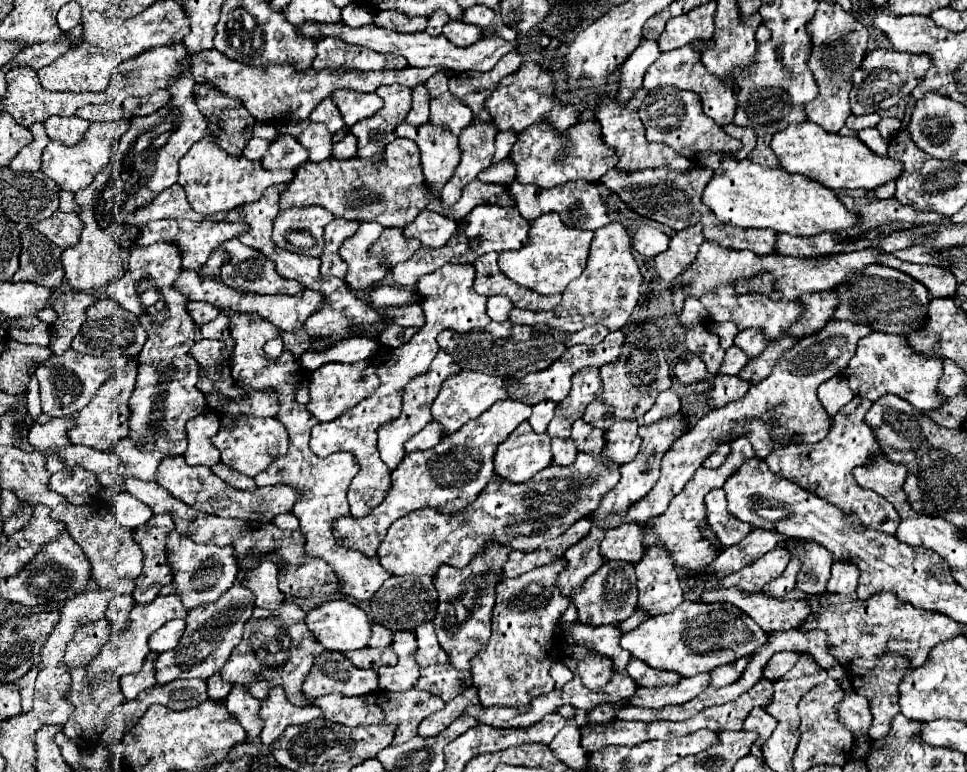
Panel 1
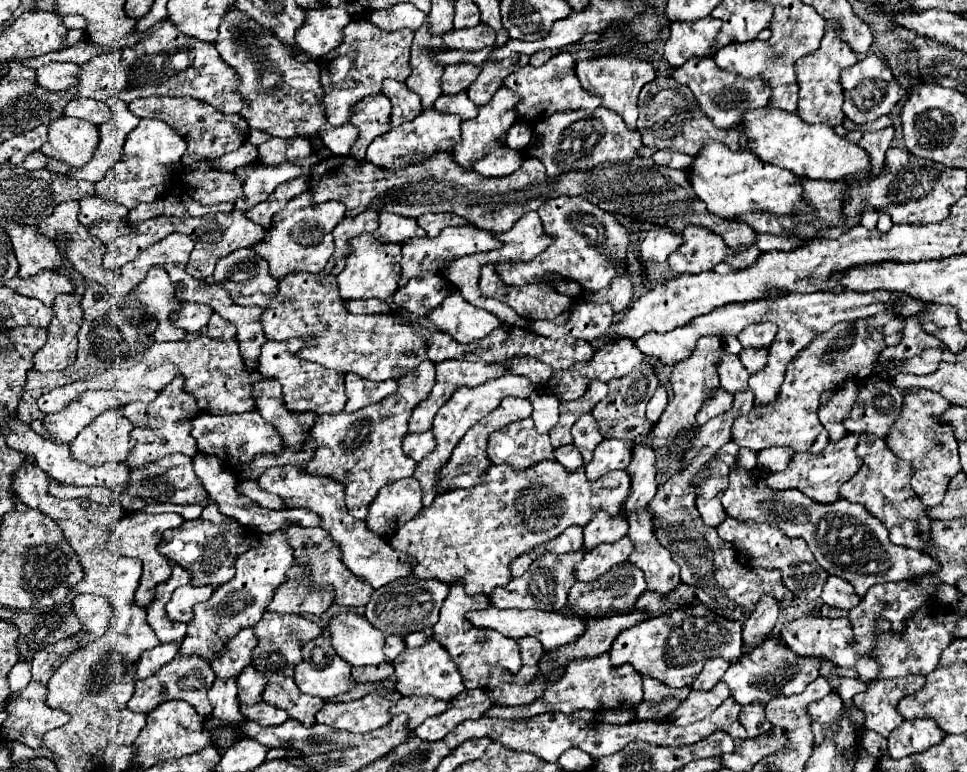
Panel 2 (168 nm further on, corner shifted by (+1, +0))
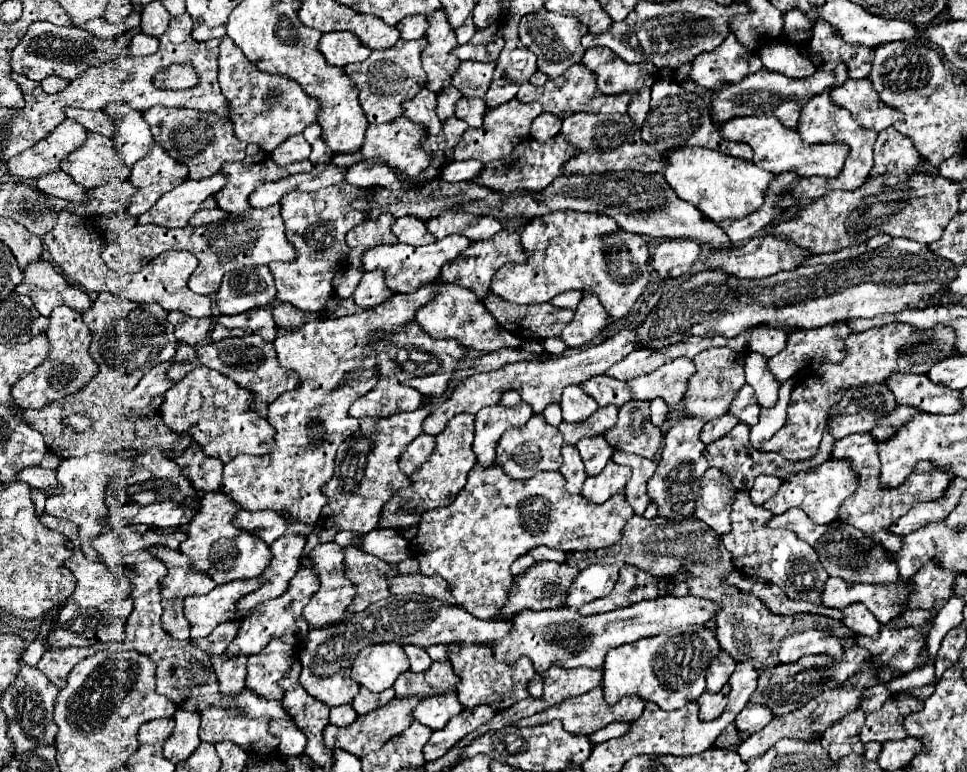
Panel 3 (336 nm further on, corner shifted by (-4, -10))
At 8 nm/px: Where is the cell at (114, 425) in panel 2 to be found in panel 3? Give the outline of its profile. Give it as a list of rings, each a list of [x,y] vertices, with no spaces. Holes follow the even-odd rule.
[[[120,450],[120,452],[90,452],[86,456],[76,456],[76,458],[66,458],[58,466],[58,482],[62,484],[62,492],[58,496],[50,496],[46,500],[46,512],[58,518],[68,518],[80,528],[80,540],[82,540],[82,550],[86,558],[96,560],[98,554],[92,548],[92,540],[102,534],[100,518],[108,516],[104,498],[106,498],[106,486],[110,484],[110,478],[128,478],[130,466],[134,466],[134,454],[138,450]]]

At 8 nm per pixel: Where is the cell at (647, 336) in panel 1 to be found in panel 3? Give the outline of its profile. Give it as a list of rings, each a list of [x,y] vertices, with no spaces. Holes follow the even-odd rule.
[[[634,400],[626,402],[626,406],[620,406],[616,426],[604,434],[614,450],[654,458],[662,446],[662,432],[650,422],[648,406],[648,400]]]

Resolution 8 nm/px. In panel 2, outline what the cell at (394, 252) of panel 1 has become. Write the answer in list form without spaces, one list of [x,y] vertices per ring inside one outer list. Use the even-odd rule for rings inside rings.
[[[381,212],[379,216],[379,230],[381,236],[385,236],[389,242],[403,244],[409,238],[421,238],[427,236],[425,230],[417,224],[415,218],[405,218],[405,216],[393,216],[389,212]]]

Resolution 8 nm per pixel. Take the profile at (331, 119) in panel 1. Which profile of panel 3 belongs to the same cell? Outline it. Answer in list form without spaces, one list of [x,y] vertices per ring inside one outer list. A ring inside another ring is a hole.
[[[424,38],[418,40],[398,40],[394,46],[386,50],[372,50],[366,62],[358,62],[354,66],[344,66],[346,76],[358,88],[360,106],[370,124],[384,124],[402,116],[402,102],[406,98],[414,98],[426,86],[426,74],[420,66],[420,54],[424,50]]]

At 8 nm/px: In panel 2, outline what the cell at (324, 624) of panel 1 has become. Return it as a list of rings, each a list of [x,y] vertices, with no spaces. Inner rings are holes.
[[[351,612],[331,618],[327,630],[333,638],[333,648],[351,666],[379,666],[387,662],[383,654],[385,634],[373,628],[365,616]]]

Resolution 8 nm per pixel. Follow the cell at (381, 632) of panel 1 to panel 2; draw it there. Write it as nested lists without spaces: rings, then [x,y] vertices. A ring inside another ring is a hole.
[[[387,636],[385,654],[387,654],[387,660],[389,660],[389,662],[393,662],[403,650],[405,650],[405,642],[403,642],[401,636]]]

